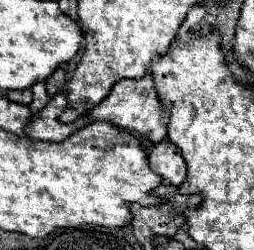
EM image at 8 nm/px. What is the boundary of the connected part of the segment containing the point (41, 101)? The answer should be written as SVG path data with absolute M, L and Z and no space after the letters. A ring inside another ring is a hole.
M35 83L31 87L31 91L33 91L33 103L29 107L31 107L33 113L37 113L39 109L43 109L47 105L49 95L47 95L47 89L45 89L45 83Z

